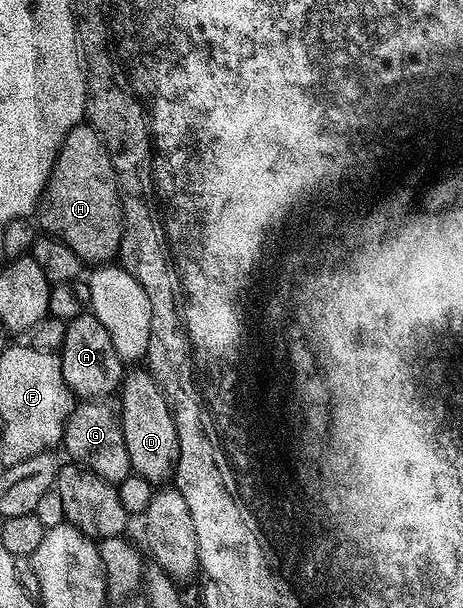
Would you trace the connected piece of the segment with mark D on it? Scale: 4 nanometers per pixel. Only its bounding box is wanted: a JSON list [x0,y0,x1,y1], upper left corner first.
[118,371,176,487]

